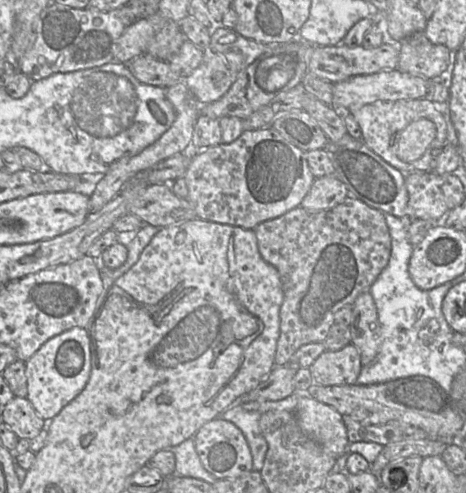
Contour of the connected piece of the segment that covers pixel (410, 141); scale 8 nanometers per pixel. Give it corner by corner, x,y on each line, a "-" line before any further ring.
429,119
409,123
399,134
397,156
404,162
413,162
424,154
436,133
435,124

